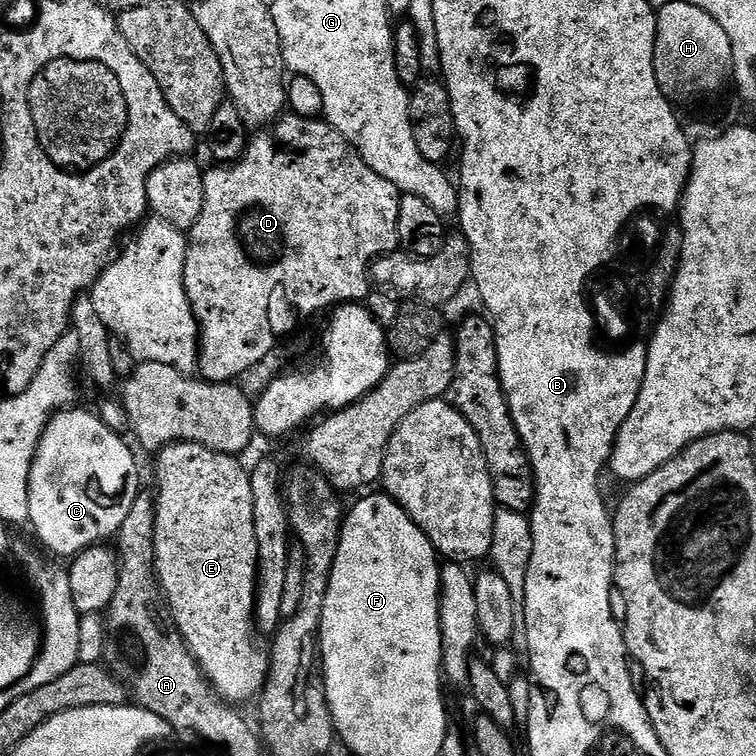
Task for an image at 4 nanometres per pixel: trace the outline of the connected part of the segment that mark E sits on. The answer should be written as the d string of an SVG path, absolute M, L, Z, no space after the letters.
M171 444L160 449L155 460L156 579L160 581L160 590L172 613L172 620L221 700L236 706L247 700L255 701L264 689L268 670L262 666L262 656L260 660L256 640L252 637L258 537L254 534L254 490L249 469L244 469L237 457L210 450L201 444Z

